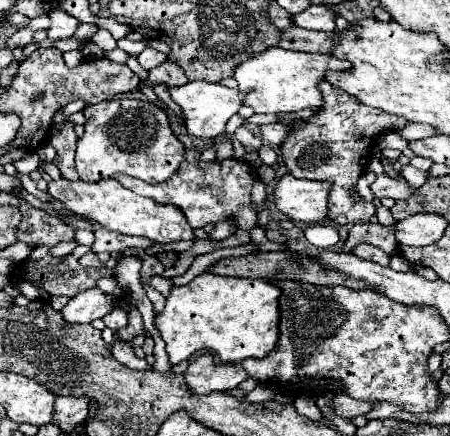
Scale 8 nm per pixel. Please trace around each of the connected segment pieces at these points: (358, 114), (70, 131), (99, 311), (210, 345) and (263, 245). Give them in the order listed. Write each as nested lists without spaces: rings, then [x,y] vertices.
[[[322,80],[320,90],[324,96],[324,106],[322,110],[318,110],[318,116],[306,120],[304,126],[292,128],[292,134],[280,146],[280,150],[284,156],[284,164],[292,176],[304,178],[304,180],[334,182],[334,190],[328,196],[330,220],[338,222],[340,226],[356,224],[366,218],[372,218],[376,212],[372,202],[366,202],[366,200],[356,202],[350,196],[350,190],[356,186],[358,178],[366,172],[366,166],[372,160],[370,146],[374,144],[374,136],[382,130],[388,132],[388,130],[402,128],[406,126],[406,122],[398,122],[398,118],[390,118],[390,114],[362,104],[358,98],[328,84],[326,80]]]
[[[66,124],[64,130],[52,134],[50,144],[56,148],[56,158],[54,164],[60,168],[62,178],[66,180],[78,180],[78,172],[74,168],[74,150],[76,150],[76,132],[74,132],[74,124]]]
[[[90,288],[78,292],[74,298],[68,300],[68,304],[62,308],[62,318],[70,324],[88,324],[96,318],[110,314],[114,306],[116,298],[112,294],[106,294],[100,288]]]
[[[200,274],[190,284],[172,288],[166,298],[166,306],[162,314],[156,318],[156,328],[160,330],[166,342],[166,354],[172,364],[188,360],[198,350],[210,350],[220,356],[222,362],[242,362],[246,358],[264,358],[268,356],[278,342],[280,330],[280,310],[278,310],[280,288],[266,280],[248,280],[248,278],[230,278],[230,276],[214,276]]]
[[[256,226],[256,228],[250,232],[250,238],[252,238],[254,244],[260,246],[260,250],[286,250],[286,244],[274,244],[274,242],[270,242],[270,240],[266,238],[264,228],[260,228],[260,226]]]

